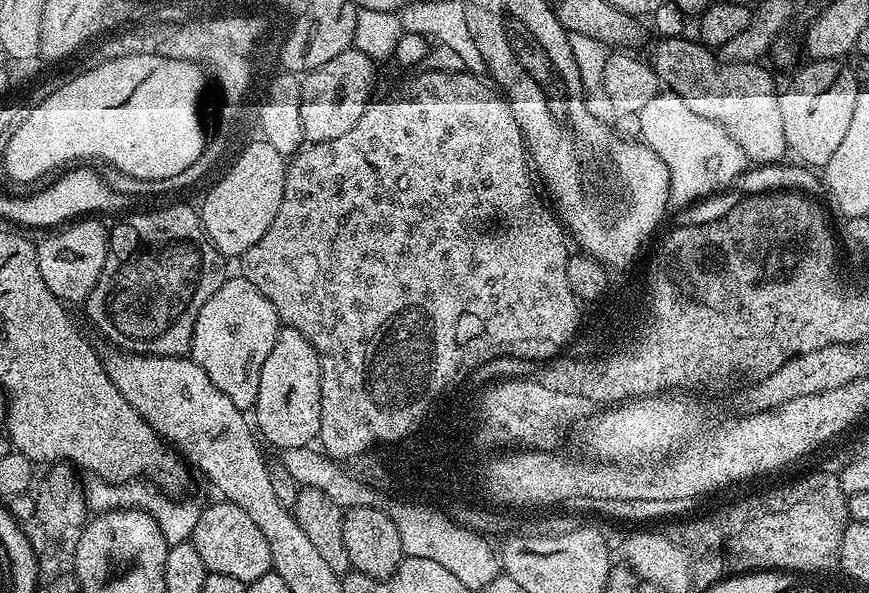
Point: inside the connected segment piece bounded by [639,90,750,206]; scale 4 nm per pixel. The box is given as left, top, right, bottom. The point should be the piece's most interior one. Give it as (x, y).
(700, 157)

